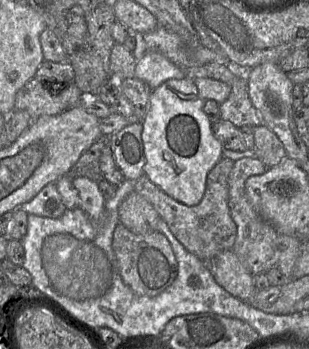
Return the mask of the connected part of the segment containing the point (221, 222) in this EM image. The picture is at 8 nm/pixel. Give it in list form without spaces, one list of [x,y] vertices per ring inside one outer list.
[[[221,158],[207,176],[202,200],[195,206],[186,206],[163,192],[146,175],[132,181],[134,191],[144,197],[157,211],[175,238],[184,248],[205,263],[211,262],[220,253],[231,250],[237,235],[237,226],[229,210],[228,177],[234,161]]]

